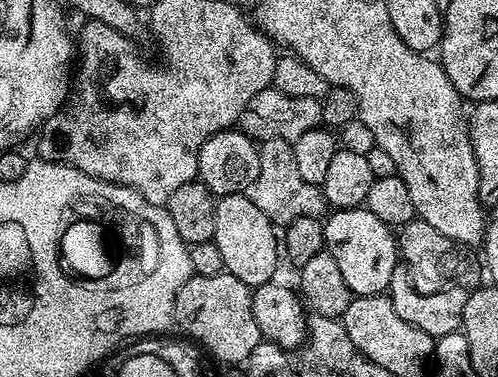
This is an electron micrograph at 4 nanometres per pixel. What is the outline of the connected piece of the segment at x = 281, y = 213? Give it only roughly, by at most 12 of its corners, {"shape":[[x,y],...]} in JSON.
{"shape":[[258,142],[249,193],[279,227],[322,218],[323,190],[305,183],[292,142]]}

